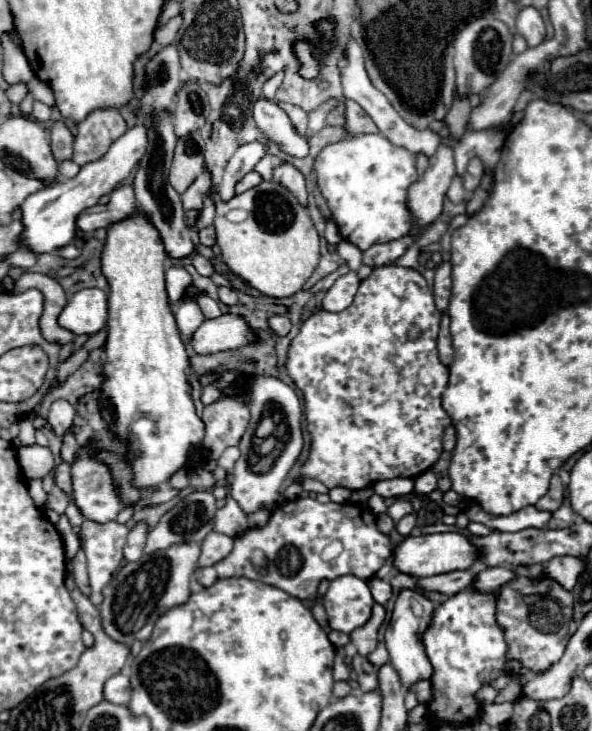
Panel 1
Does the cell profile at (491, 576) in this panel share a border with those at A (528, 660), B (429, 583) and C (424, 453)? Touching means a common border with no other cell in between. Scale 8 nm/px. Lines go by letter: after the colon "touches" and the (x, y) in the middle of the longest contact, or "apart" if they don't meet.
A: touches (508, 582)
B: touches (474, 578)
C: apart

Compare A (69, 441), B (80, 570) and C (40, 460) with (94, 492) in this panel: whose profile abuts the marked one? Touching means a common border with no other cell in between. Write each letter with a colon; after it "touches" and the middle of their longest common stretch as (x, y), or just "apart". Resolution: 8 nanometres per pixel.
A: touches (75, 455)
B: apart
C: apart

